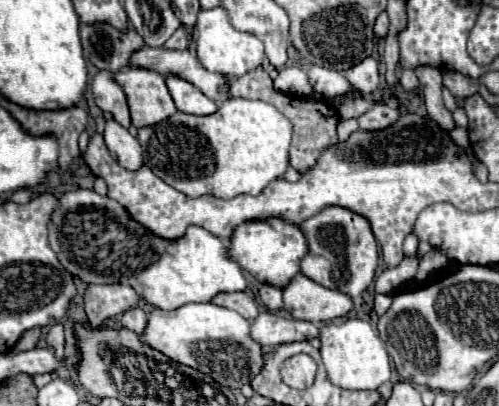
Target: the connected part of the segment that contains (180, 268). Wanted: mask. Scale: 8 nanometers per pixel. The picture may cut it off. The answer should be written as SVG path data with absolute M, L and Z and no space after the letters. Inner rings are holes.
M74 190L60 196L48 232L50 248L58 254L66 272L86 284L132 286L142 300L160 310L176 310L190 302L210 302L220 292L246 290L240 266L230 260L226 242L214 234L200 226L190 226L178 240L154 236L124 206L94 190Z

